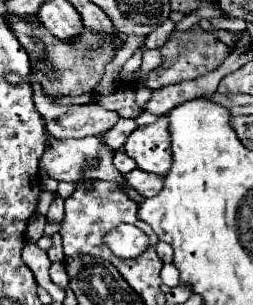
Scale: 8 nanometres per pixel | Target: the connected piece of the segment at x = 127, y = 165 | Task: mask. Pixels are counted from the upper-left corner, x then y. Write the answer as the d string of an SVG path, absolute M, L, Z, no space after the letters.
M123 148L115 152L115 156L113 156L113 164L115 164L115 168L117 168L121 174L127 174L127 172L131 172L131 170L137 166L137 164L133 162L133 158L129 158L129 156L125 154Z

